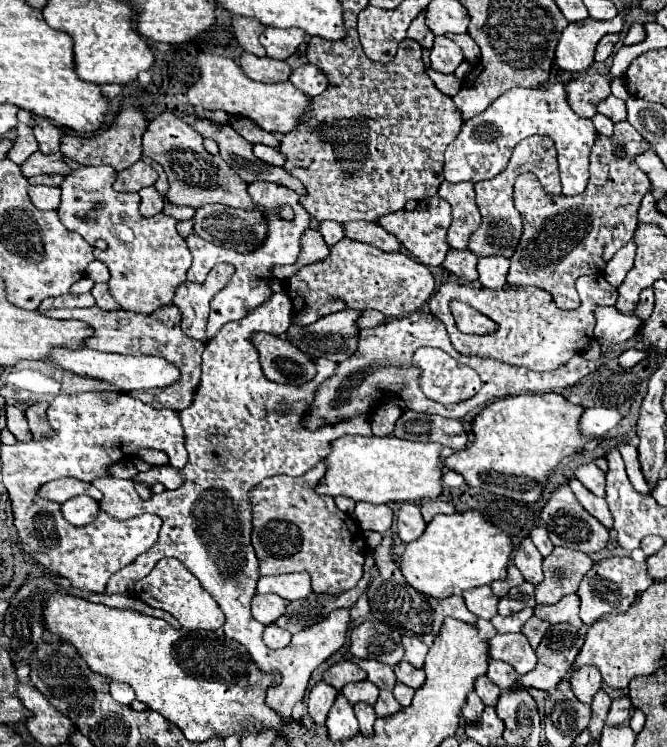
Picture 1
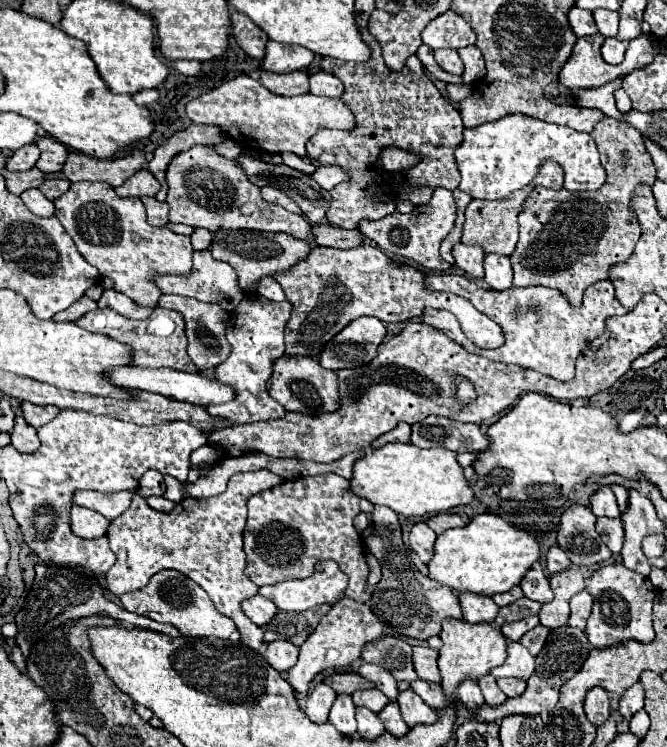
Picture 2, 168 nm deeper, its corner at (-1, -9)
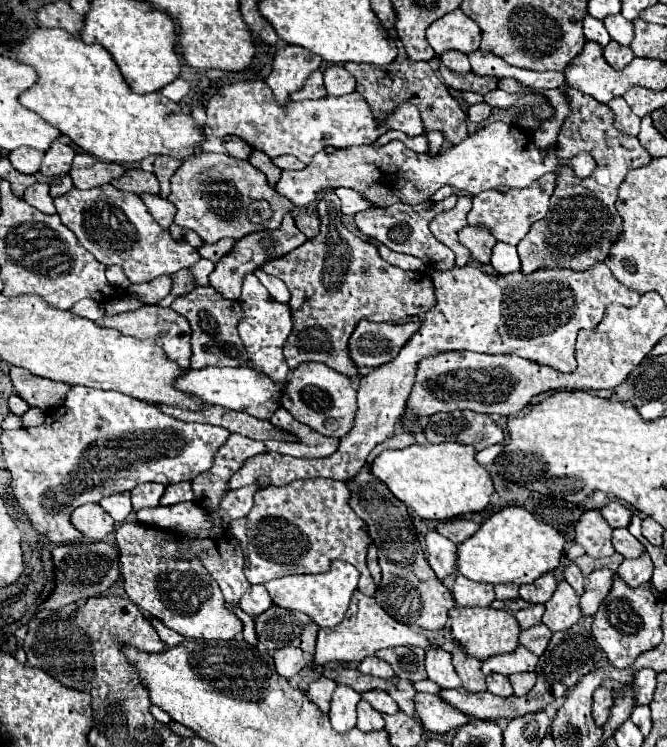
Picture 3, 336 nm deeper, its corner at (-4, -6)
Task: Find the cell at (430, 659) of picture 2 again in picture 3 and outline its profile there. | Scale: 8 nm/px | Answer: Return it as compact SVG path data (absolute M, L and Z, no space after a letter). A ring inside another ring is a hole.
M431 646L425 654L425 670L429 680L439 684L441 688L459 688L461 680L451 664L451 654L445 652L441 646Z

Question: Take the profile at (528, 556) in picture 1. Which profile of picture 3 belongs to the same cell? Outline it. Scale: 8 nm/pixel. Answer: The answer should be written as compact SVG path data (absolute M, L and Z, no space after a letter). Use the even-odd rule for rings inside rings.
M547 572L541 578L537 578L535 582L523 584L521 586L521 598L531 602L531 604L545 604L553 596L555 586L557 586L557 582L555 582L553 574Z

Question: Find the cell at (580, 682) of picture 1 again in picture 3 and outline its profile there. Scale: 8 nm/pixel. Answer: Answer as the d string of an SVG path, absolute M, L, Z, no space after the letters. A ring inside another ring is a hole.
M599 686L593 694L593 718L597 726L603 726L611 714L613 706L613 694L605 686Z

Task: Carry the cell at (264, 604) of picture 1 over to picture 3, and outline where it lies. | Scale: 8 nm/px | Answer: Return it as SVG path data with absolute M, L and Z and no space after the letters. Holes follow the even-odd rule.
M251 586L251 590L247 594L243 594L241 602L239 602L239 608L243 612L247 612L249 616L257 618L259 614L263 614L269 606L271 606L271 598L269 598L269 592L265 590L265 586Z

